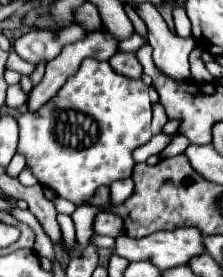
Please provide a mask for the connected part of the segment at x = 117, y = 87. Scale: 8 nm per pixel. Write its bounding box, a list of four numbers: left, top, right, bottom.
[19,58,151,206]

